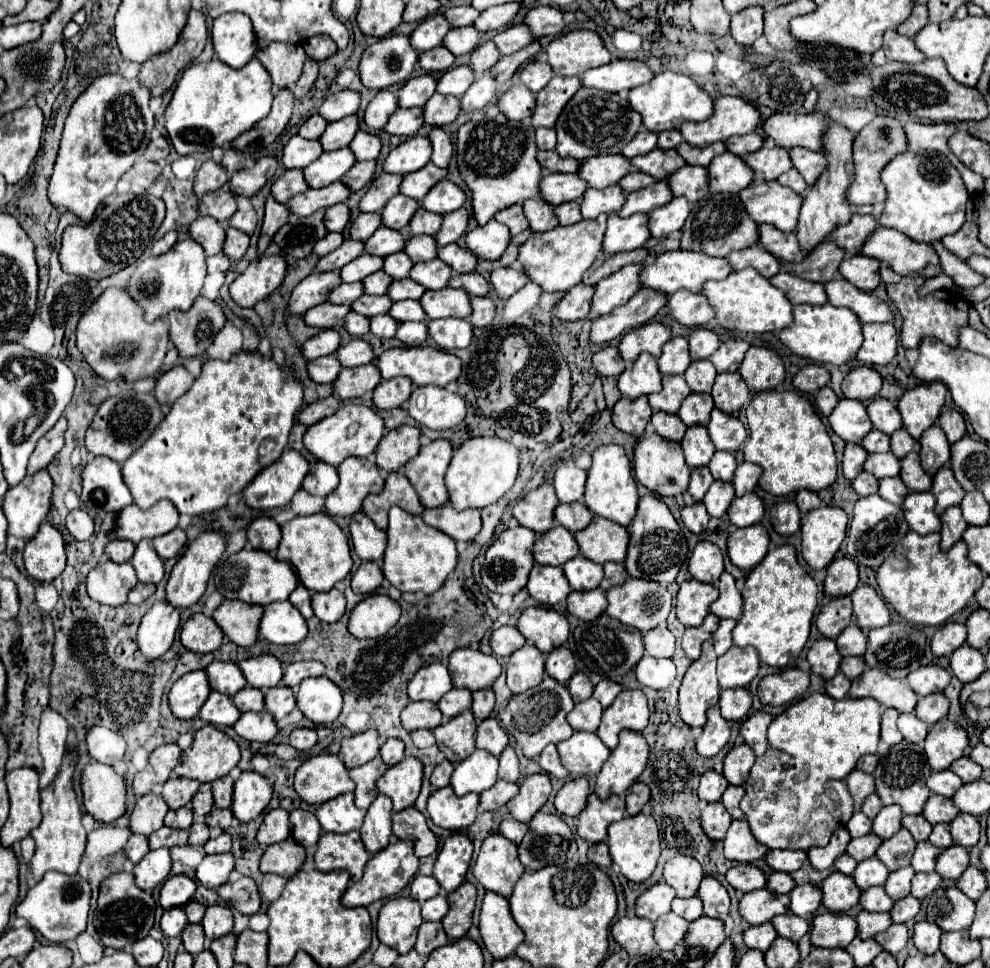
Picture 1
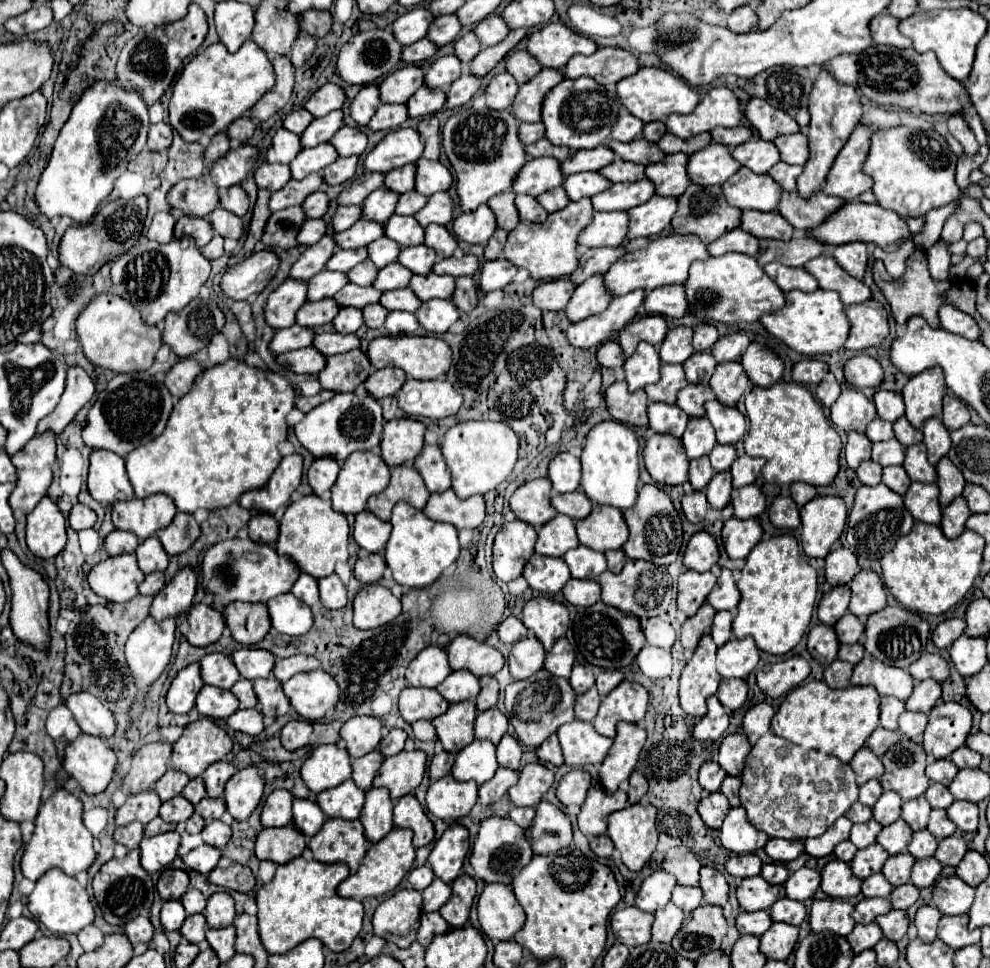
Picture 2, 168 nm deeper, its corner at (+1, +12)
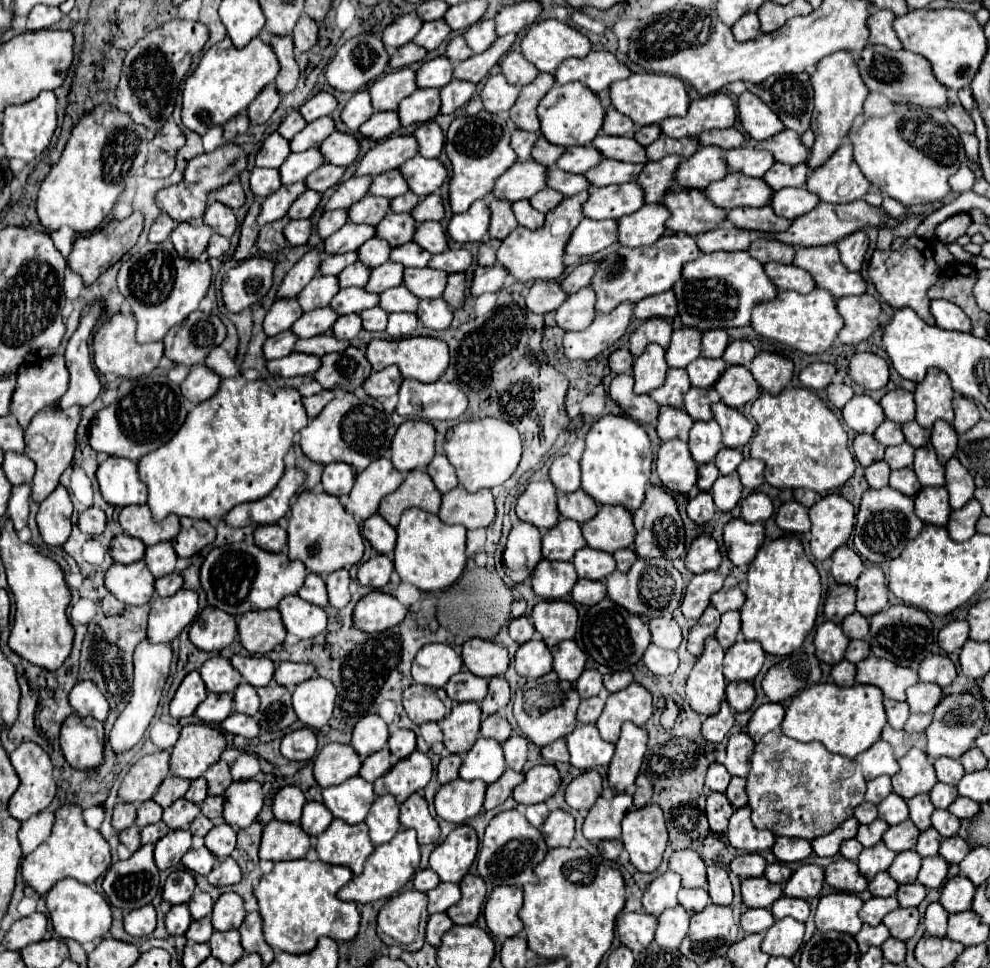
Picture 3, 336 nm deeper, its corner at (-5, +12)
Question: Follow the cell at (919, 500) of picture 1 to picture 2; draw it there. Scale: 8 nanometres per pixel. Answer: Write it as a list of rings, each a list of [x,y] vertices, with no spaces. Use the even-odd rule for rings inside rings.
[[[912,482],[906,496],[904,504],[908,512],[914,516],[918,522],[926,524],[940,524],[940,504],[938,504],[938,488],[936,484],[922,484],[922,482]]]

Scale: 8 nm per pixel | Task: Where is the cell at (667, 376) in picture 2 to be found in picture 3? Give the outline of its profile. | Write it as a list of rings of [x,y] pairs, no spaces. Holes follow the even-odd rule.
[[[670,368],[664,386],[656,388],[650,392],[650,396],[660,404],[660,406],[674,406],[682,408],[682,398],[690,390],[690,380],[688,374],[682,368]]]

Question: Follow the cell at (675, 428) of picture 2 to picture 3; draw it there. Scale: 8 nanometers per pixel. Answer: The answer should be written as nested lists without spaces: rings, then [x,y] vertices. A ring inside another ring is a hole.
[[[662,406],[658,414],[658,436],[662,442],[666,440],[688,440],[688,432],[692,428],[694,420],[680,408]]]

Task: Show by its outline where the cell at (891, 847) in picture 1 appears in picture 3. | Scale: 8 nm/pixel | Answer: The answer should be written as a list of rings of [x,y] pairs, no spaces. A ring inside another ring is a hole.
[[[900,822],[896,826],[890,826],[884,834],[884,844],[894,850],[894,852],[904,852],[904,850],[914,850],[916,848],[916,840],[918,840],[920,830],[910,822]]]

